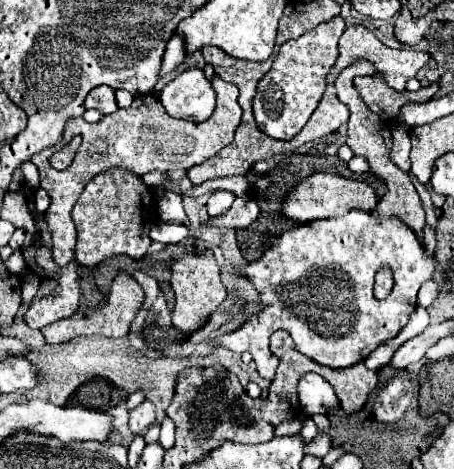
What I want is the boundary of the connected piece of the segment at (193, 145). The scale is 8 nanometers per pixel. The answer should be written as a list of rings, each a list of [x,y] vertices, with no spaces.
[[[213,76],[213,88],[217,94],[217,108],[215,114],[203,124],[191,124],[187,120],[175,120],[167,116],[163,104],[159,104],[159,100],[151,92],[151,94],[135,96],[129,108],[117,110],[105,116],[97,124],[89,124],[83,118],[71,118],[63,134],[77,132],[83,136],[83,142],[73,158],[73,164],[67,170],[59,172],[53,166],[49,166],[51,148],[45,148],[43,152],[31,158],[31,162],[39,168],[41,188],[45,188],[51,196],[51,206],[45,212],[45,220],[53,236],[53,260],[57,266],[67,266],[73,260],[77,232],[71,218],[71,210],[83,188],[97,174],[109,172],[113,168],[123,168],[135,176],[145,176],[149,172],[189,170],[201,164],[203,160],[215,156],[221,148],[225,148],[233,140],[233,134],[241,122],[237,86],[221,80],[219,76]]]

